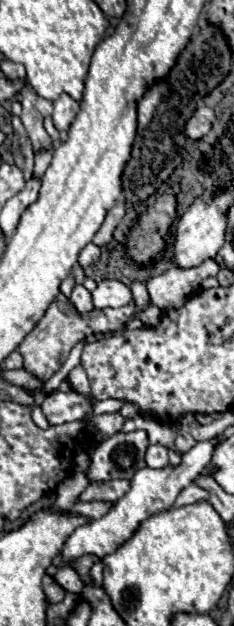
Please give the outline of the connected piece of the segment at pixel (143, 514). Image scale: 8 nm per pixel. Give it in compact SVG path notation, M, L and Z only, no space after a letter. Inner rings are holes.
M212 438L212 440L204 440L204 442L196 442L184 456L182 456L182 462L178 466L164 466L164 468L144 468L140 472L134 474L132 478L132 488L128 494L124 494L122 498L116 500L116 506L100 520L94 520L92 524L86 524L86 526L80 526L76 528L70 538L66 540L64 544L64 550L62 550L62 566L58 568L56 572L56 582L66 590L66 592L72 592L72 594L80 594L84 584L80 580L80 576L68 566L70 562L78 560L80 556L84 554L96 554L98 558L104 558L106 554L112 554L118 546L122 546L132 534L134 530L140 526L142 520L158 514L158 512L164 512L168 508L172 508L176 496L180 494L182 488L190 486L194 482L194 478L210 464L212 460L212 452L216 450L218 446L218 438Z

